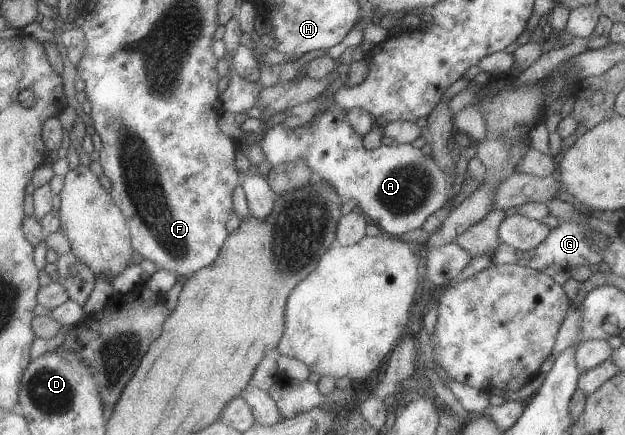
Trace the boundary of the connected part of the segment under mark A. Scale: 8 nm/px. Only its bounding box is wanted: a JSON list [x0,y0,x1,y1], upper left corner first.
[258,102,462,238]

